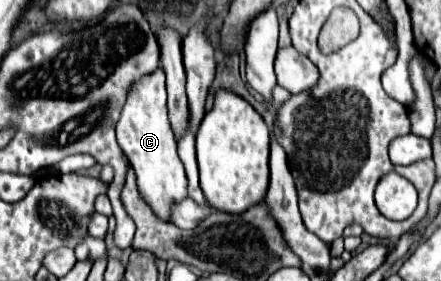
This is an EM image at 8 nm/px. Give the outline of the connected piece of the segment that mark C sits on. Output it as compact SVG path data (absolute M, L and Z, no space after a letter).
M156 69L154 73L140 77L126 97L126 105L122 107L120 119L116 123L116 137L118 145L128 157L130 165L136 171L138 189L146 203L154 209L154 213L168 221L170 205L184 199L186 193L186 173L184 165L176 153L176 137L172 125L168 121L168 107L166 107L166 85L164 85L164 71Z

